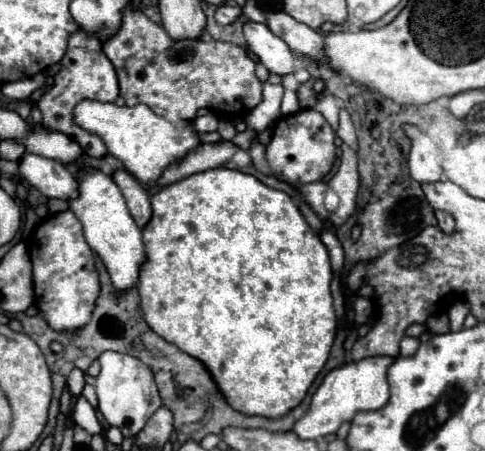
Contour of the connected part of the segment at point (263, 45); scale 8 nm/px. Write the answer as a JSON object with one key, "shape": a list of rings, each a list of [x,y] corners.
{"shape":[[[247,20],[243,24],[243,34],[247,40],[247,46],[259,56],[261,64],[273,72],[273,74],[293,74],[293,62],[295,54],[289,50],[289,46],[277,38],[267,24]]]}

